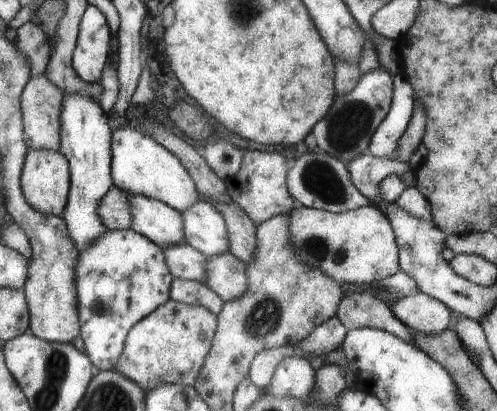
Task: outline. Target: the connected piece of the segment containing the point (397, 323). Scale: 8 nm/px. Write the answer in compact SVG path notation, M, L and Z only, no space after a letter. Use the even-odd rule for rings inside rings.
M345 294L336 316L349 330L364 327L376 328L416 345L411 328L395 316L388 303L371 294Z

